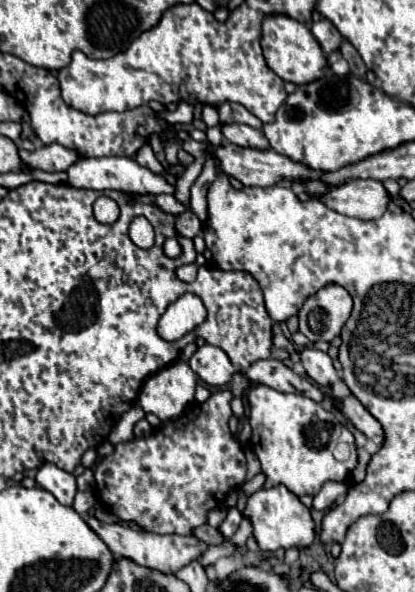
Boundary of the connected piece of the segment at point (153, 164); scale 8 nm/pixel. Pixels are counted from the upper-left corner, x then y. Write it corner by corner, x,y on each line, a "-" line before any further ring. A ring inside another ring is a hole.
147,142
137,152
136,162
142,166
153,170
153,172
161,175
165,175
166,172
161,163
156,159
154,151
151,145

